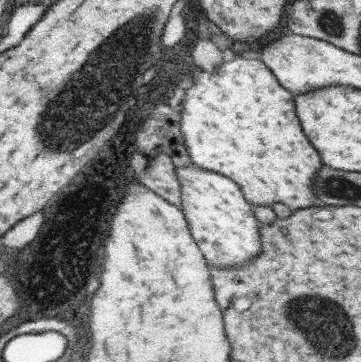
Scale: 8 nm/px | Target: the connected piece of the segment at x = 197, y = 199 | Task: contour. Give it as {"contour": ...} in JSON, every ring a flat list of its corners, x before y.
{"contour":[[192,165,179,166,175,173,180,185,181,209,189,231,202,251,206,264,228,268,246,264,260,250,260,222,240,187,226,175]]}

